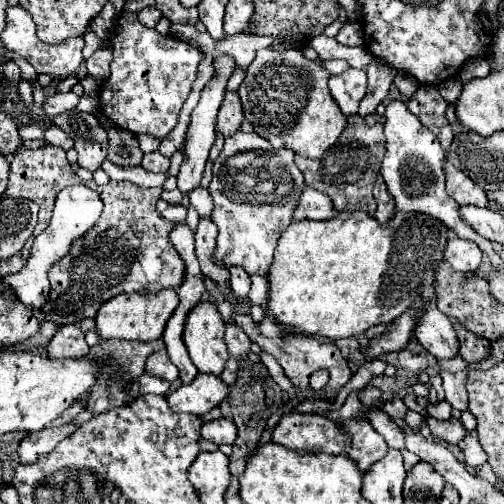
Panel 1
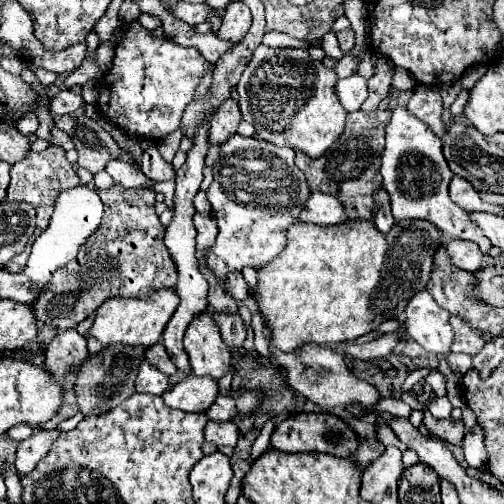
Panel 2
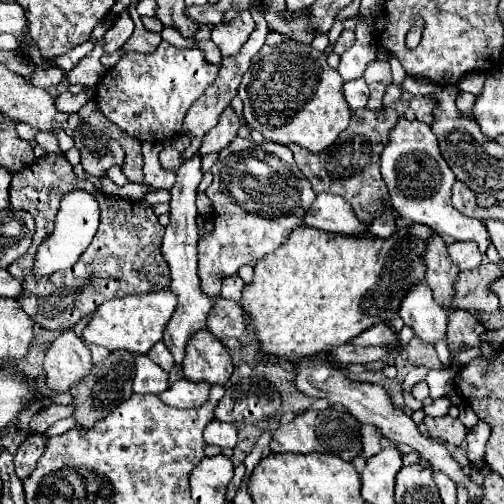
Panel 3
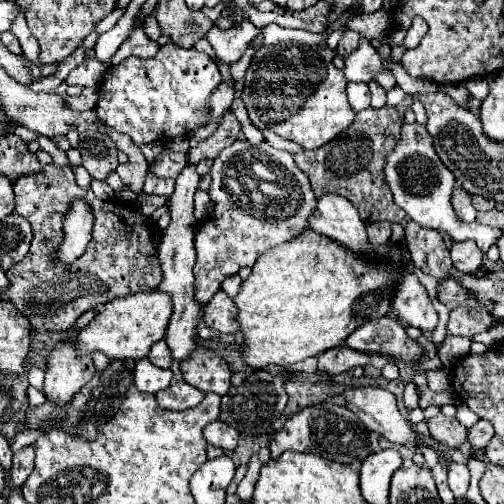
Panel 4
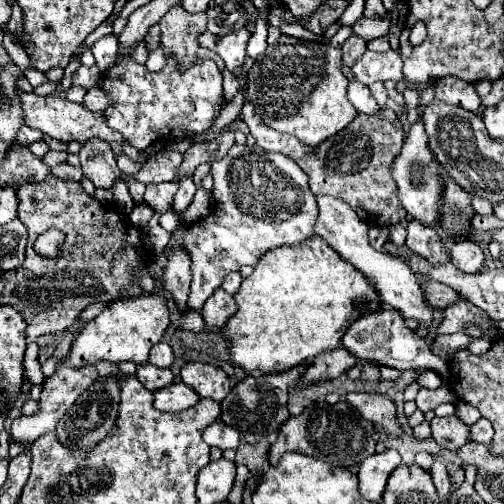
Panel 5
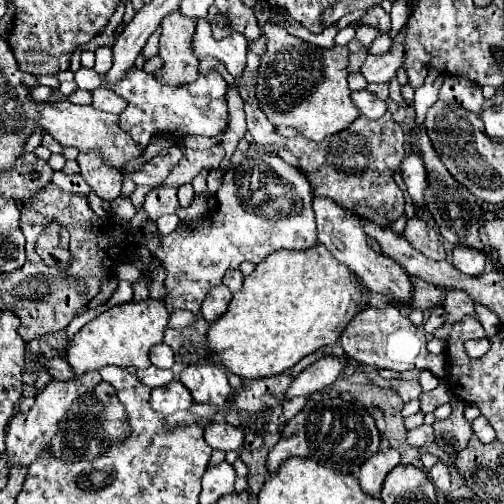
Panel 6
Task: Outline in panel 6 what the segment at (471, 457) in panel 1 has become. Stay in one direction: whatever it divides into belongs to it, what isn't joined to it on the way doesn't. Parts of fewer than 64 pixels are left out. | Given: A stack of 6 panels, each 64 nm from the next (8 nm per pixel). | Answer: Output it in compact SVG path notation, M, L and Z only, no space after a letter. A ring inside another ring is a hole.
M478 416L474 422L474 434L482 440L482 442L492 442L496 436L494 436L494 428L488 424L488 420L484 420L484 416Z

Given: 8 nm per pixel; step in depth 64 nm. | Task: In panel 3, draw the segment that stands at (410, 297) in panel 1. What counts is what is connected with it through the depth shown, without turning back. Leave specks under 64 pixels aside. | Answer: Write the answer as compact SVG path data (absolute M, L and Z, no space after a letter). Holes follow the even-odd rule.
M422 224L408 226L406 236L390 236L388 240L370 240L368 234L360 240L346 236L332 236L308 226L300 226L290 238L272 254L260 258L254 266L254 278L242 290L240 306L254 326L260 352L282 360L302 360L314 354L322 354L334 346L350 342L354 336L370 328L372 324L388 322L400 308L400 296L416 282L424 280L426 266L420 260L426 240L432 236Z

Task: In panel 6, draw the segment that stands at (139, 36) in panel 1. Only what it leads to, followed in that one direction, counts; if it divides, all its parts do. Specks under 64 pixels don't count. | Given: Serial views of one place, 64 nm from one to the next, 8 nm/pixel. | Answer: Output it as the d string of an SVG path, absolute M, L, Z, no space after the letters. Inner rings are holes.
M134 66L132 72L128 72L128 76L120 80L120 84L116 84L114 92L128 100L128 108L120 114L120 126L128 130L142 148L146 148L150 144L150 138L156 134L170 134L174 138L186 134L200 134L216 138L220 132L228 128L226 90L228 84L216 70L208 72L206 76L200 74L200 78L194 80L192 84L172 88L156 84L156 78L152 74L146 74L144 70Z

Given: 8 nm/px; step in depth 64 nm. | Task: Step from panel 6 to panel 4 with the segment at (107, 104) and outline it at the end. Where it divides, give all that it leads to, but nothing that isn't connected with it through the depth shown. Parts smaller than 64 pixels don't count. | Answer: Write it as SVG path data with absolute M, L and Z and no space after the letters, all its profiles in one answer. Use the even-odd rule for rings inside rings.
M84 88L80 96L68 96L68 106L76 110L94 110L98 104L98 92L94 88Z

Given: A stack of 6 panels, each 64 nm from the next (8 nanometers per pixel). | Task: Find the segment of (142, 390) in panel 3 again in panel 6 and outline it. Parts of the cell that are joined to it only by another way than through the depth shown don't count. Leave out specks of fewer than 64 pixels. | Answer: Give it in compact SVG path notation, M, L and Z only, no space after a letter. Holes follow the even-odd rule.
M150 366L146 370L136 370L136 376L142 384L146 384L148 388L158 388L158 386L166 386L172 382L172 370L160 370L156 366Z

